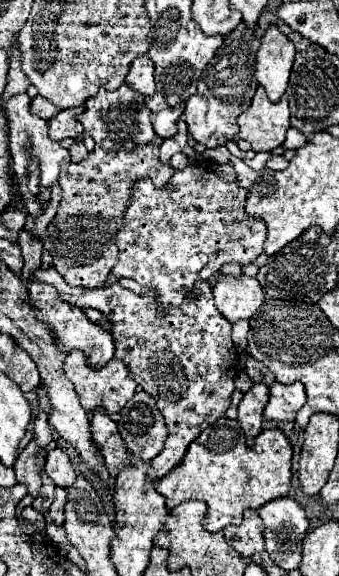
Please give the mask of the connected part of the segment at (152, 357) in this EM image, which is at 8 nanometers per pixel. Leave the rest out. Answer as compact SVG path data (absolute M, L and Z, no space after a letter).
M37 268L29 280L51 284L65 302L79 308L95 308L111 320L111 334L117 344L115 358L121 360L129 376L155 398L165 418L165 448L151 460L149 478L157 482L161 476L167 476L181 464L189 444L217 418L225 416L231 404L237 348L231 342L231 324L213 304L211 282L197 282L181 306L161 308L155 292L151 296L137 296L121 284L109 284L99 290L73 288L65 284L55 268Z

